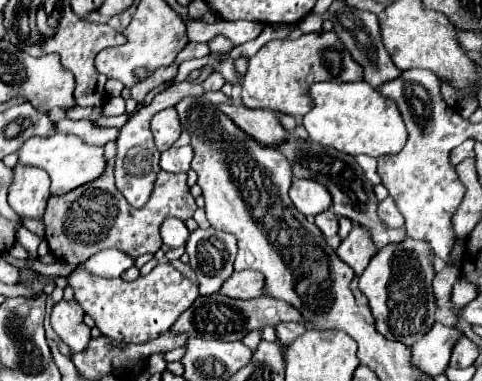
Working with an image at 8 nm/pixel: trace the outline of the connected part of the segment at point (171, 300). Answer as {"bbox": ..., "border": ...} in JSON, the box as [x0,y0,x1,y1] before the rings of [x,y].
{"bbox":[67,262,199,344],"border":[[[167,262],[157,264],[151,274],[139,276],[133,282],[125,282],[123,278],[99,278],[87,270],[75,270],[67,280],[75,290],[75,300],[81,304],[85,314],[95,320],[95,326],[101,330],[101,334],[117,342],[143,344],[167,332],[183,310],[191,308],[199,296],[197,284],[187,280]]]}

